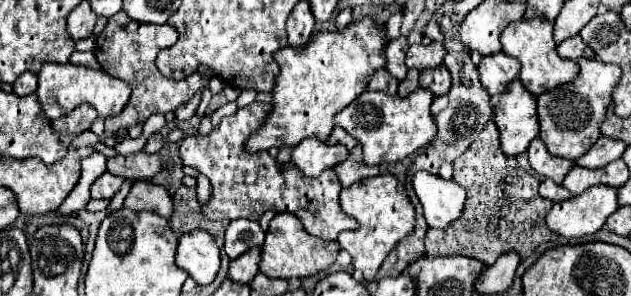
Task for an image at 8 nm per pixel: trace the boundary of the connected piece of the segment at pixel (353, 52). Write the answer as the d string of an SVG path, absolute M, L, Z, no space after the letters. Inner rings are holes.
M365 17L335 33L315 33L307 45L301 45L297 49L285 47L277 51L275 61L279 65L279 73L275 77L271 113L265 117L261 127L245 141L245 151L257 153L257 151L267 151L271 147L283 147L283 145L293 147L297 145L297 141L303 141L305 137L317 137L319 141L327 141L327 137L335 127L333 117L341 109L345 109L351 101L355 101L357 95L361 95L367 89L371 73L385 65L383 57L385 41L387 39L383 33L383 25L377 25L373 19Z

